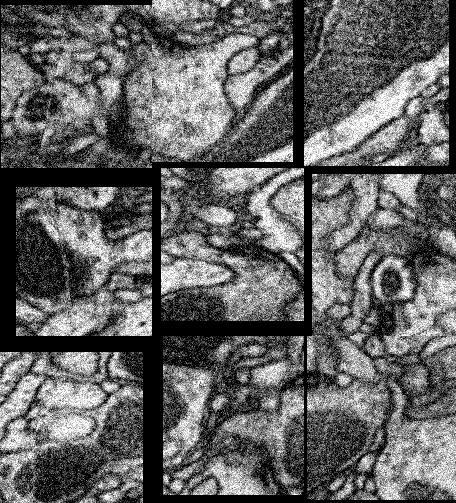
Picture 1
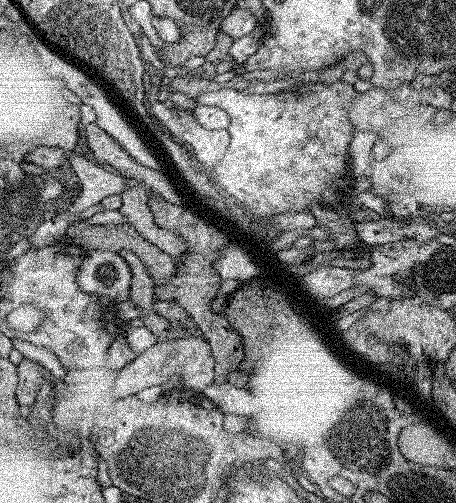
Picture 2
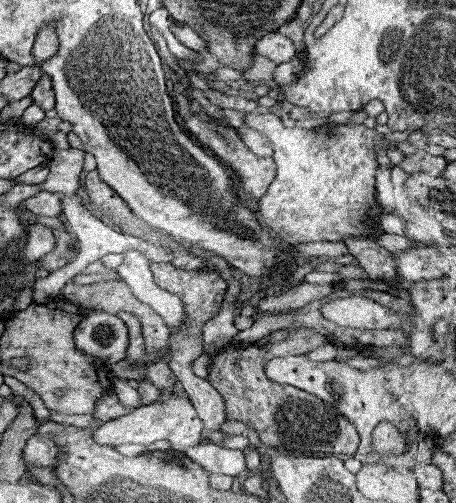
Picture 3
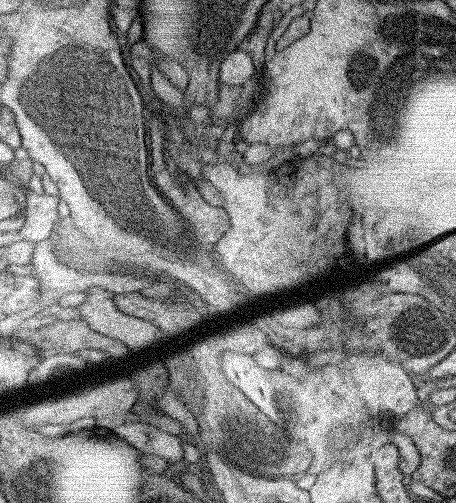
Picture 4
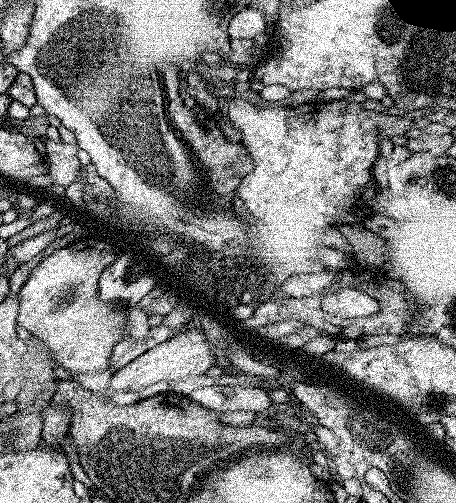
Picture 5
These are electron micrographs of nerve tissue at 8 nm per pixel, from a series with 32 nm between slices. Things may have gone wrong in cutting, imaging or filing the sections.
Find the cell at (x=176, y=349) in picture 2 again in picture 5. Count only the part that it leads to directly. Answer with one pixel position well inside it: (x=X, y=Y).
(x=184, y=355)

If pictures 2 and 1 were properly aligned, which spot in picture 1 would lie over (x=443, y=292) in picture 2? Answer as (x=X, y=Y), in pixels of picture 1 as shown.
(x=48, y=294)

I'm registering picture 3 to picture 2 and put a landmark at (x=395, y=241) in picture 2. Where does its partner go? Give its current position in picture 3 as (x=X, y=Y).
(x=430, y=277)

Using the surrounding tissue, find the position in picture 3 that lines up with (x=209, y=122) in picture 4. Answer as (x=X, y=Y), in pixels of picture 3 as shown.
(x=246, y=81)

